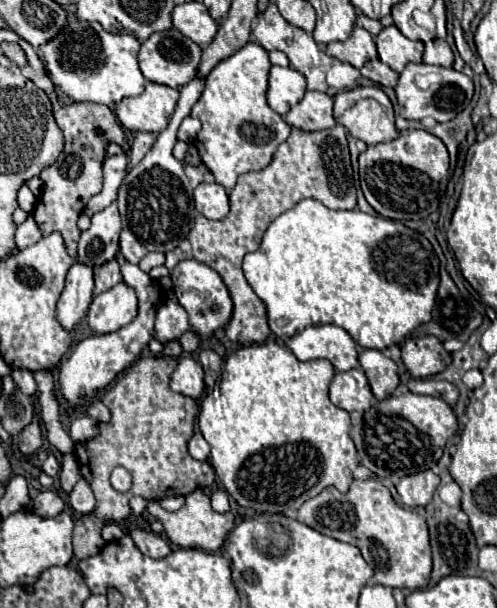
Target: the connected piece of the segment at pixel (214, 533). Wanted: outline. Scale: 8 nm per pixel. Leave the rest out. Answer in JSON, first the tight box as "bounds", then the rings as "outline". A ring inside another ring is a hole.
{"bounds":[148,490,234,552],"outline":[[[204,490],[190,492],[186,496],[186,504],[176,512],[168,512],[156,500],[148,500],[148,512],[162,522],[164,532],[170,538],[170,542],[180,548],[202,548],[206,552],[216,552],[224,544],[226,534],[234,528],[234,516],[230,512],[226,514],[214,512],[210,506],[210,498]]]}

